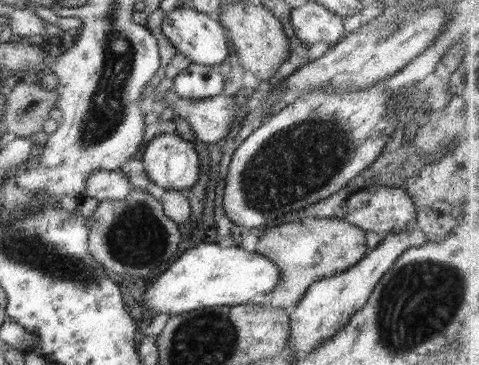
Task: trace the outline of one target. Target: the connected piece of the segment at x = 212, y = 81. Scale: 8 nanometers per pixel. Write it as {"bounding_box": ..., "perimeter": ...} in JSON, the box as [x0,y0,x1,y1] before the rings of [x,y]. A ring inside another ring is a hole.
{"bounding_box":[173,62,224,100],"perimeter":[[[191,62],[183,71],[173,80],[177,97],[201,100],[223,95],[224,79],[218,67]]]}

